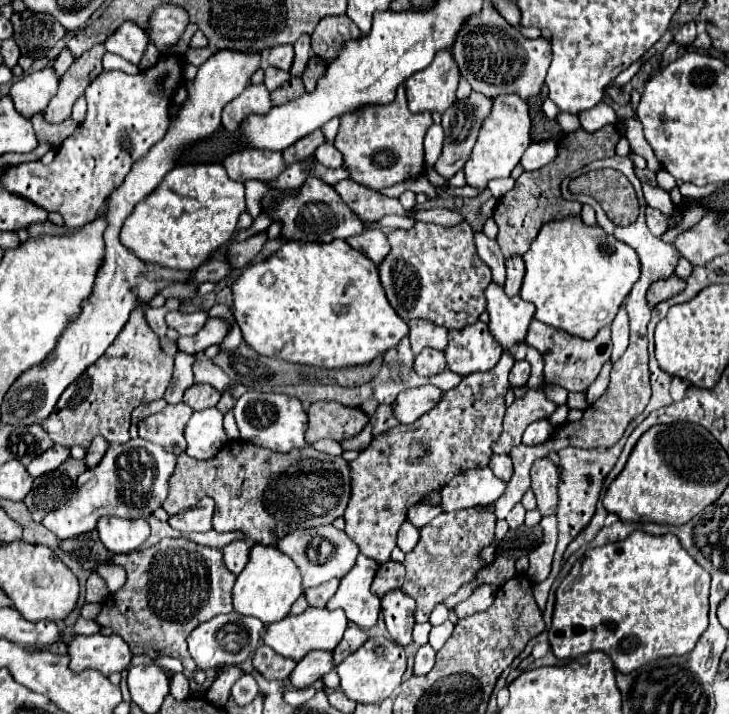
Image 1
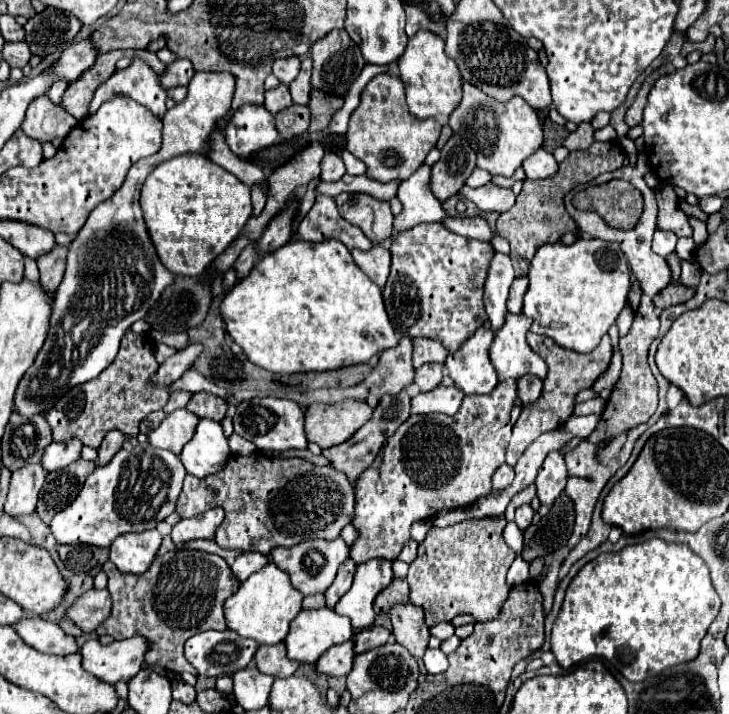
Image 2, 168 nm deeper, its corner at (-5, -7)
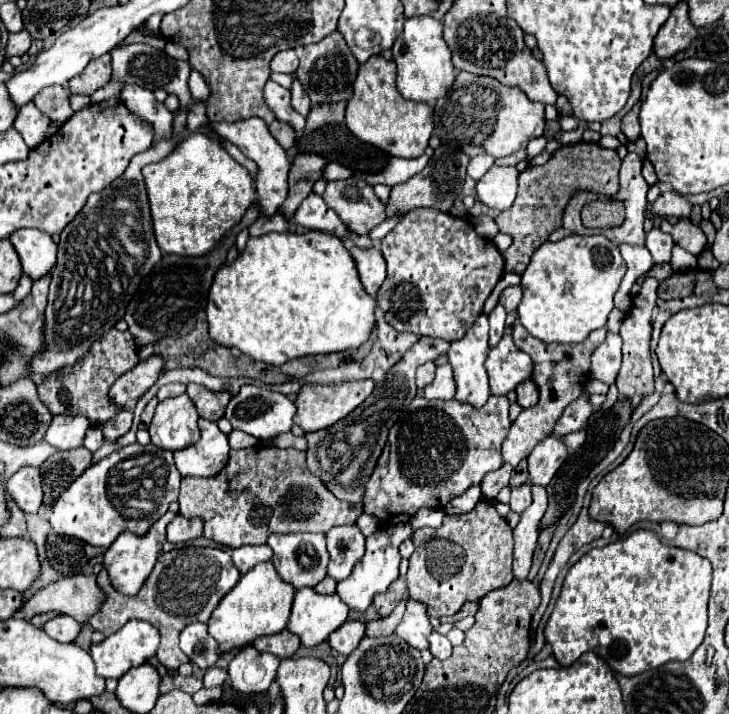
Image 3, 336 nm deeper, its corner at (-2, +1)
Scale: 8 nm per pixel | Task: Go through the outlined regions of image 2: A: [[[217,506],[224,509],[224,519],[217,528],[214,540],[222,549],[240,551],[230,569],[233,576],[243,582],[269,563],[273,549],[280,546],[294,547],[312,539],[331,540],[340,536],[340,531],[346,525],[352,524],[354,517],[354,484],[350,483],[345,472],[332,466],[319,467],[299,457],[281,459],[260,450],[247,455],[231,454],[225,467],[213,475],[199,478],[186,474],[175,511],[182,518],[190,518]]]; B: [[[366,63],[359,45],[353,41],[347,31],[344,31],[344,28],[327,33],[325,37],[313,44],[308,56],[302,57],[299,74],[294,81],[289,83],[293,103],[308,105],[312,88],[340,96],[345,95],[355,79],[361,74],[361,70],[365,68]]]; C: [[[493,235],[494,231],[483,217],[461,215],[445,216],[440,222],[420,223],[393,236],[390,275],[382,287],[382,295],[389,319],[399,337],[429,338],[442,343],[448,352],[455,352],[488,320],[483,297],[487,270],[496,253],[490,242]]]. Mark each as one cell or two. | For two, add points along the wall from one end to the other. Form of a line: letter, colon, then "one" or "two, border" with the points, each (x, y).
A: two, border (240, 552), (258, 551), (269, 556)
B: two, border (309, 55), (311, 60), (310, 82), (312, 87)
C: two, border (440, 222), (453, 233), (489, 242)

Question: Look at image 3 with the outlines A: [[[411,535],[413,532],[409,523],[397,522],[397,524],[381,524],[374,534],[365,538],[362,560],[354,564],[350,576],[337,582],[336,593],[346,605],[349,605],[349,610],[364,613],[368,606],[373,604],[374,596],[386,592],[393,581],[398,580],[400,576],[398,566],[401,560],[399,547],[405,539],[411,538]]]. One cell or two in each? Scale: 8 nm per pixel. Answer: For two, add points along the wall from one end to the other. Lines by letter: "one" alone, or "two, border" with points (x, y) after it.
A: one

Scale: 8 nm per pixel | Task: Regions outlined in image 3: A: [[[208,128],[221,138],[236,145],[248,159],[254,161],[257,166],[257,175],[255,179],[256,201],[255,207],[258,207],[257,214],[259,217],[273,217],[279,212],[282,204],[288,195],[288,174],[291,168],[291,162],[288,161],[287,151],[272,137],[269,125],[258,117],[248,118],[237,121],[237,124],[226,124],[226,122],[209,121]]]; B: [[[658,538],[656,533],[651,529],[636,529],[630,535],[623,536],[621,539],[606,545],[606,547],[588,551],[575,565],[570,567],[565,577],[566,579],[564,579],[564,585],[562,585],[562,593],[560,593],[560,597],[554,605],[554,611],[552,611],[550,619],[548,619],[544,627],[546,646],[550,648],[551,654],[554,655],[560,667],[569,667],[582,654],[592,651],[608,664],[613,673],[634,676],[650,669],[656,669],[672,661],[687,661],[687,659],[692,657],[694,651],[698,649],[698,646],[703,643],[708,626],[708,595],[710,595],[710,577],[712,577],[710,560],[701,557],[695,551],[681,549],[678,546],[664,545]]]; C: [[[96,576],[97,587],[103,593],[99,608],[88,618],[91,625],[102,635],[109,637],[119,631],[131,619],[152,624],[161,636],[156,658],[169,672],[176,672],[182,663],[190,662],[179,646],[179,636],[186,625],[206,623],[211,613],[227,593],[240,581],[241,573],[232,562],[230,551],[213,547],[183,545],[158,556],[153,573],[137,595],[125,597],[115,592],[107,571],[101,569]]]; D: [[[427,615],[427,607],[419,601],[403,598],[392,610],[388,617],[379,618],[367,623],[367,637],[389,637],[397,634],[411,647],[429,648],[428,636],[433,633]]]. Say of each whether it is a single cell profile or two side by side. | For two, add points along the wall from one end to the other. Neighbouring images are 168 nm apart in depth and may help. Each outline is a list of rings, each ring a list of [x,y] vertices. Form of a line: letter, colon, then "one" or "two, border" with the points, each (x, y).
A: one
B: one
C: one
D: two, border (407, 598), (402, 616), (395, 633)

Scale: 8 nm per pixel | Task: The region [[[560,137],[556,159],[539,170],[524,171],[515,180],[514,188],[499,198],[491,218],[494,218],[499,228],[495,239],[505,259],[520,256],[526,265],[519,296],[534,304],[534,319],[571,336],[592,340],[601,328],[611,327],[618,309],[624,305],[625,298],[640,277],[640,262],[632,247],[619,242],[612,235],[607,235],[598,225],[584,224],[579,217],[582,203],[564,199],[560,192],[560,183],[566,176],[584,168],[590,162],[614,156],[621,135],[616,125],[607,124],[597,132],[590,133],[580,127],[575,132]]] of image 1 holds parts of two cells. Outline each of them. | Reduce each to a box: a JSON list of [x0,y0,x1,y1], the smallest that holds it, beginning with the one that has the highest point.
[[494,124,621,259],[519,215,640,340]]

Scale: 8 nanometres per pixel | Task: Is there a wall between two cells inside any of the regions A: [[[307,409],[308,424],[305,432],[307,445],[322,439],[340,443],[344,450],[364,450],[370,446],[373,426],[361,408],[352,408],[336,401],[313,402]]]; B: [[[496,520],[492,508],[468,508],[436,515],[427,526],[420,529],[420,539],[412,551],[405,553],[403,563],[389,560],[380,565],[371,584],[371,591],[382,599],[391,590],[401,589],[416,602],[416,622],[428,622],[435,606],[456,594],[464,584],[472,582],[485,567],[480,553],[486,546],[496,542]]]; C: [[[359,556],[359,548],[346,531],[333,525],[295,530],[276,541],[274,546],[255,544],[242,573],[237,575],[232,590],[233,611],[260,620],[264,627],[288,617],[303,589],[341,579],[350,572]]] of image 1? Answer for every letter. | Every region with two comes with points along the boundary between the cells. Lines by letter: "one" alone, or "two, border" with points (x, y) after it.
A: two, border (368, 424), (352, 437), (347, 437), (338, 442)
B: two, border (403, 563), (404, 580), (401, 588)
C: two, border (274, 545), (293, 561), (300, 574), (303, 588)

